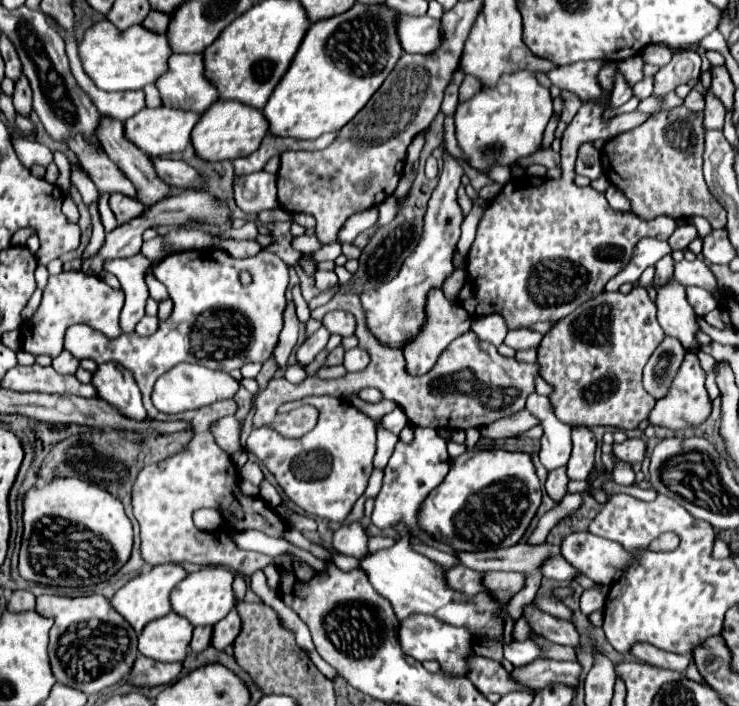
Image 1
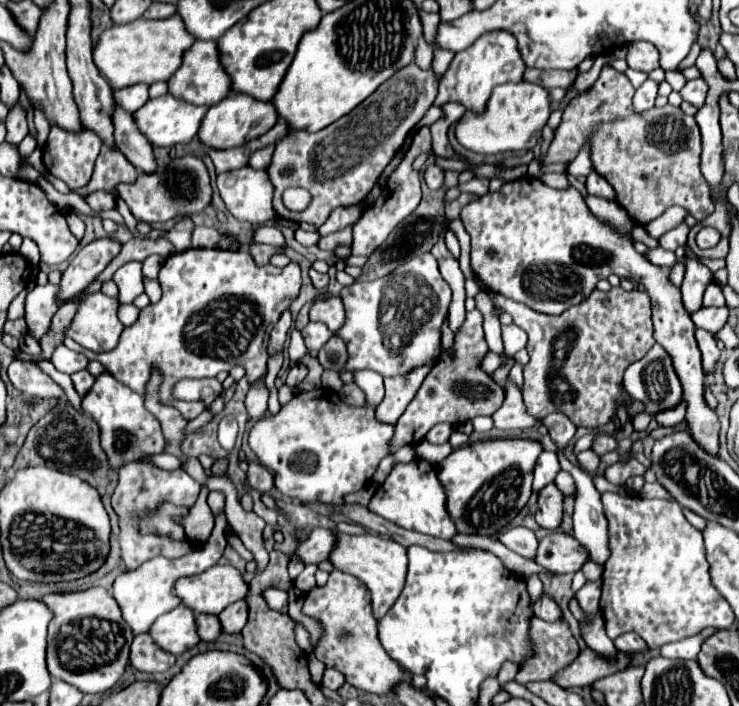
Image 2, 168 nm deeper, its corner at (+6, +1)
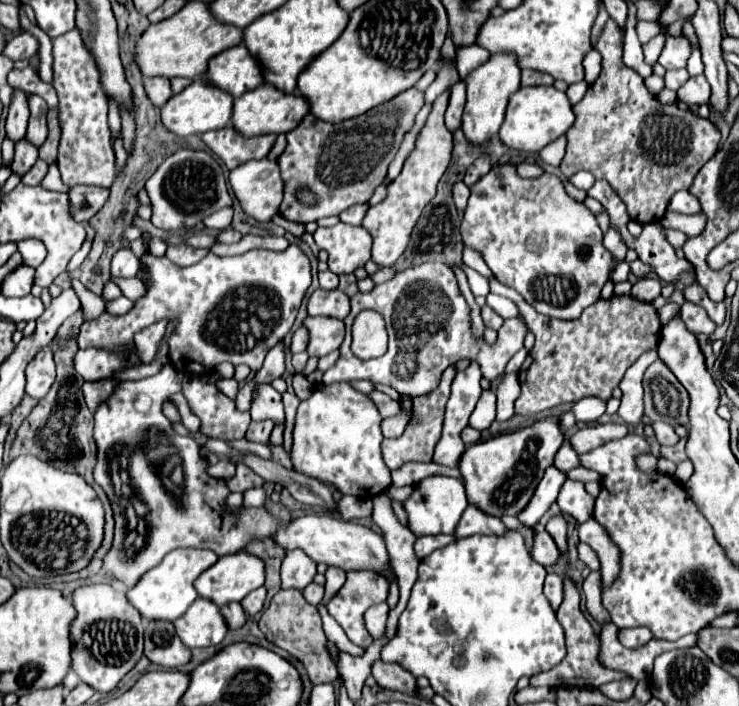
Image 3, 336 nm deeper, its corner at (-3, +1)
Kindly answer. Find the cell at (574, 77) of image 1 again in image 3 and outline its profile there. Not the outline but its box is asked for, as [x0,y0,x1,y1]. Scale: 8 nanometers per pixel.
[521,69,553,87]

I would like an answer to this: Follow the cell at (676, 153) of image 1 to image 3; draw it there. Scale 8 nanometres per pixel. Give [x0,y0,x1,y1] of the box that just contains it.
[559,19,721,223]

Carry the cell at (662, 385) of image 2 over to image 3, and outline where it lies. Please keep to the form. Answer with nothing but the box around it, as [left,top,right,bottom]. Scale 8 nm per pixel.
[643,359,689,427]

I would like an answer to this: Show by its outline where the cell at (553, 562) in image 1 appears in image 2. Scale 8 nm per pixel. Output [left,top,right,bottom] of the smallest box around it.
[498,527,538,561]

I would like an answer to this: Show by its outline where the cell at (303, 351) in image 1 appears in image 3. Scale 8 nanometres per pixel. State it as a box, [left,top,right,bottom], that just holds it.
[303,317,345,357]

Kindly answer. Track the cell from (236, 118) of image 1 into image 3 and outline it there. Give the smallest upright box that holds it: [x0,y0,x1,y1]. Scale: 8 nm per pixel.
[233,83,309,137]

